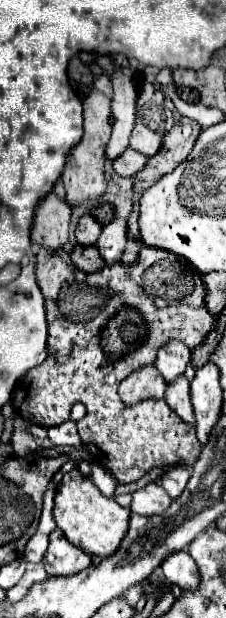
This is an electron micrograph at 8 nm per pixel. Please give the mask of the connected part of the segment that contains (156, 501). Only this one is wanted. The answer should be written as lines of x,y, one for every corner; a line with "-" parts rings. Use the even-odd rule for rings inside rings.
148,483
144,489
132,493
132,513
152,517
152,515
162,515
170,507
172,499
168,493
158,485
158,483

